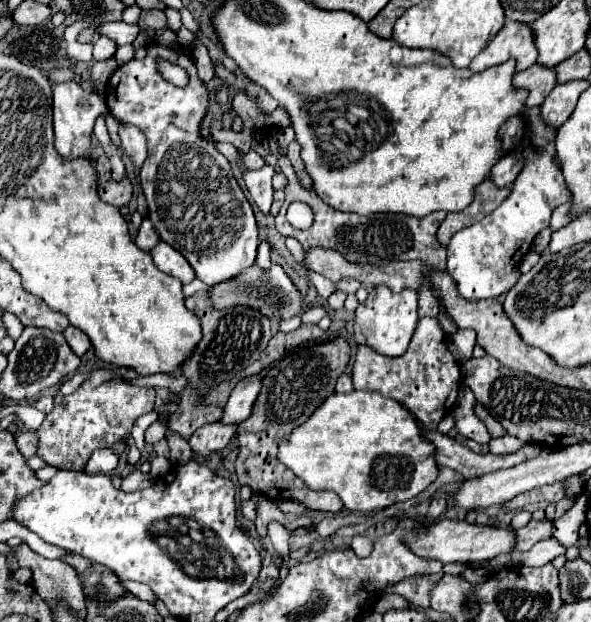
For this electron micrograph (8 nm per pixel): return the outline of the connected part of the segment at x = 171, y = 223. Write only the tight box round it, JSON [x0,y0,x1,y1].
[106,40,258,286]

